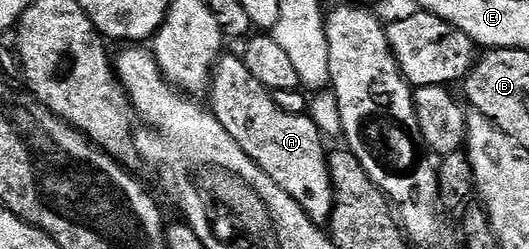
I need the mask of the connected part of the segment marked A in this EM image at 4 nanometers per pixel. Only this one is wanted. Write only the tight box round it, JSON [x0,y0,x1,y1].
[210,55,334,226]

